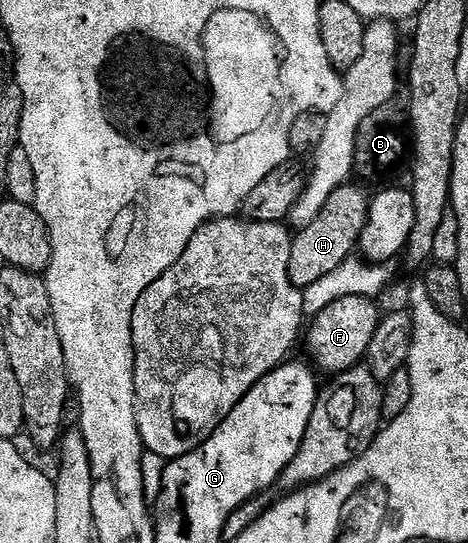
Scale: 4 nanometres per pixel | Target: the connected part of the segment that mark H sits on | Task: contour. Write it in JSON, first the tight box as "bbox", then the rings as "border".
{"bbox":[288,183,371,290],"border":[[[347,183],[332,191],[328,203],[324,203],[324,211],[316,215],[308,227],[297,230],[290,242],[290,258],[288,259],[288,275],[298,289],[304,290],[319,282],[324,275],[331,274],[359,248],[364,223],[368,219],[371,194],[361,189],[361,184]]]}

